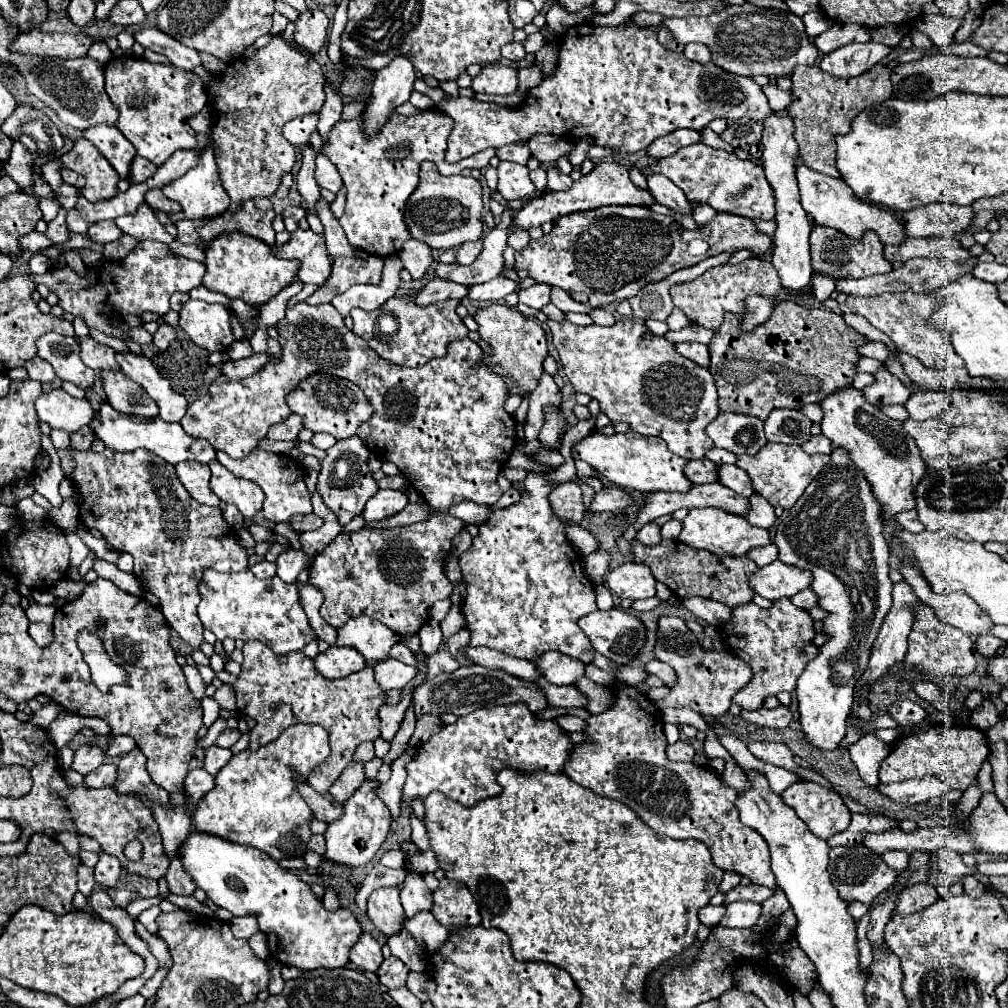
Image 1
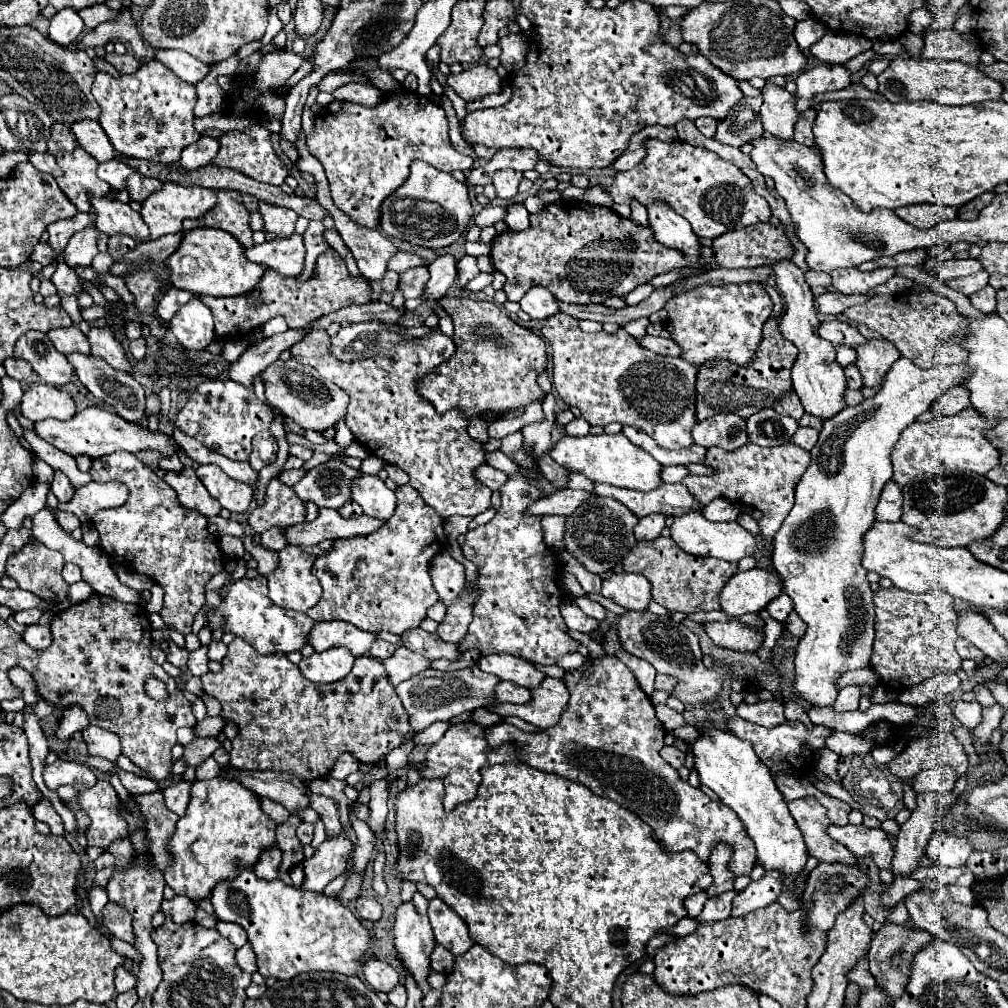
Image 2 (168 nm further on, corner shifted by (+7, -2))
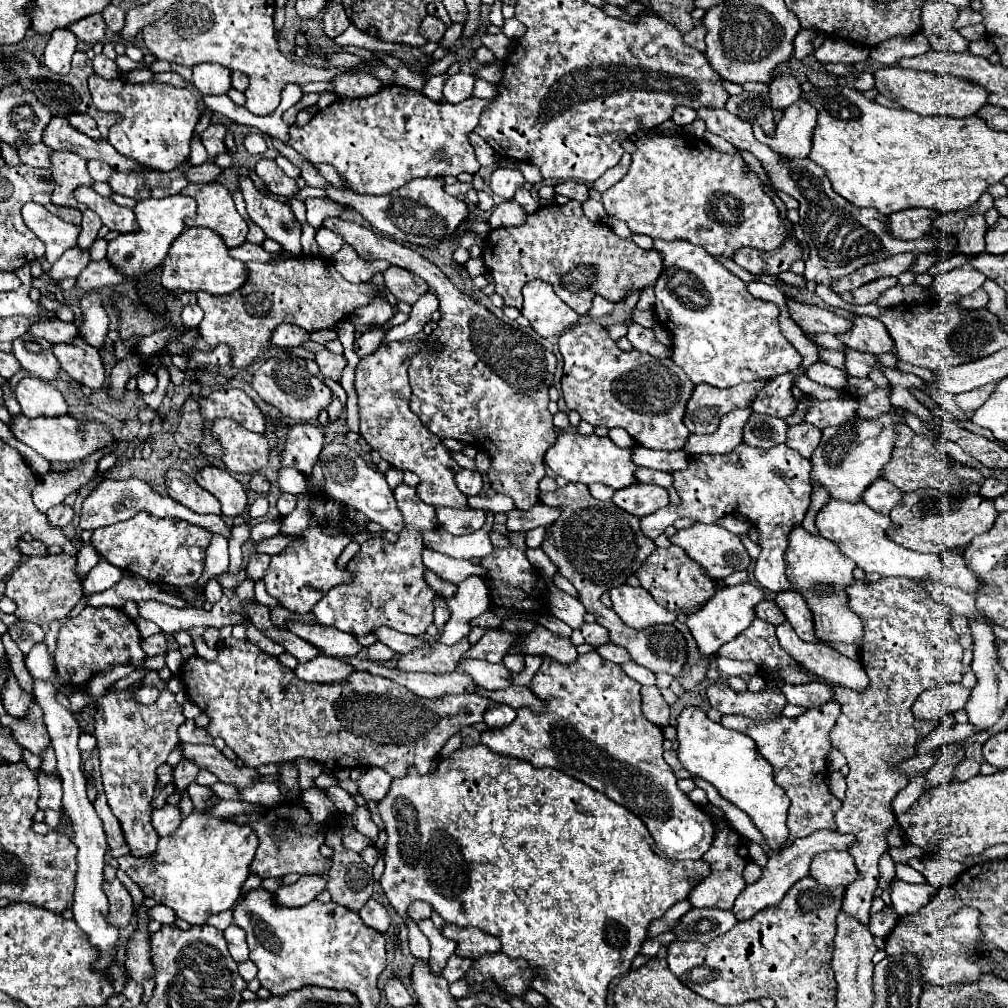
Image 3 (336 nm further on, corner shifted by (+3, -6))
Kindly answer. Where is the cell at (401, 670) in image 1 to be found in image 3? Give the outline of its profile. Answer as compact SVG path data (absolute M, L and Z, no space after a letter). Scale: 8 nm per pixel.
M461 639L453 647L445 647L439 641L427 643L427 647L405 653L399 657L397 669L401 671L429 671L429 673L451 673L459 659L471 649L469 639Z

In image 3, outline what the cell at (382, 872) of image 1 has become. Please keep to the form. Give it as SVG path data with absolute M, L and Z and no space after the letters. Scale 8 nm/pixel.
M413 901L413 903L409 905L407 913L409 913L409 917L411 917L415 923L419 923L419 921L425 921L425 919L431 917L433 907L431 907L429 903L425 903L425 901Z

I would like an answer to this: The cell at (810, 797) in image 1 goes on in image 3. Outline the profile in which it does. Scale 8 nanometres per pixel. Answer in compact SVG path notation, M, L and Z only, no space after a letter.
M826 851L813 857L809 877L827 887L847 887L857 879L857 867L848 851Z

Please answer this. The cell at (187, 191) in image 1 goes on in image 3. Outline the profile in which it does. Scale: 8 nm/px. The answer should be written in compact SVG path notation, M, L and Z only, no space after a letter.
M171 195L171 197L163 197L163 199L139 201L133 209L135 216L137 216L139 231L123 233L117 239L109 241L107 261L119 273L123 273L125 277L131 277L131 279L137 279L137 277L149 273L151 269L161 265L161 261L165 259L171 243L185 229L183 219L185 217L195 217L195 209L197 209L197 203L191 197L183 197L183 195Z

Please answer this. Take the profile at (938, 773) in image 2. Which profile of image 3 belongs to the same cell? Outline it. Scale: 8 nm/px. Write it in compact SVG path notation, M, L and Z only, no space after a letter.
M963 759L959 765L957 765L957 771L955 771L955 779L957 781L967 781L971 777L975 777L979 773L979 767L981 763L973 761L973 759Z

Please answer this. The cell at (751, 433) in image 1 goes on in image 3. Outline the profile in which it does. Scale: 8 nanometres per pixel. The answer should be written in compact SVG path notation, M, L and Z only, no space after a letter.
M735 409L727 415L721 417L719 429L711 435L689 435L683 451L689 455L699 455L699 453L729 453L733 451L743 439L741 439L741 429L747 423L751 411L745 409Z

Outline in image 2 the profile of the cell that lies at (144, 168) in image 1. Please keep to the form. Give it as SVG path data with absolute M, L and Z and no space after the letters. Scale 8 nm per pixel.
M111 159L107 163L101 163L99 169L97 169L99 179L107 181L115 189L127 189L127 179L133 173L137 173L137 171L133 171L133 167L129 167L127 163L121 163L117 159Z

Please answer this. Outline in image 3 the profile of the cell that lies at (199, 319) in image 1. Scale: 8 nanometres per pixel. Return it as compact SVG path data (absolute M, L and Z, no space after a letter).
M185 305L181 317L183 317L183 325L189 327L189 331L197 329L201 319L203 319L203 309L199 305Z

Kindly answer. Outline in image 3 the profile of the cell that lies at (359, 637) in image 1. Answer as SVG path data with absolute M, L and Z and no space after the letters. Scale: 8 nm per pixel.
M289 623L289 631L299 635L301 639L309 641L317 649L321 649L329 657L355 657L361 651L361 645L351 633L337 631L337 627L325 627L319 623Z

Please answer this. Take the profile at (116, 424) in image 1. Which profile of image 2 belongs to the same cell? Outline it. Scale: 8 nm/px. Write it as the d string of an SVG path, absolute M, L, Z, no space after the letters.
M89 407L85 411L79 411L69 421L55 421L55 419L39 421L39 423L35 423L35 427L37 427L39 437L43 437L47 443L55 445L57 449L61 449L63 453L67 453L71 457L77 457L81 453L85 453L89 457L103 457L103 455L109 455L117 449L123 449L129 453L159 451L165 457L183 453L181 447L177 447L177 443L173 443L171 435L165 435L161 431L149 431L147 427L141 427L139 423L125 421L119 415L105 411L105 409L99 409L99 407Z

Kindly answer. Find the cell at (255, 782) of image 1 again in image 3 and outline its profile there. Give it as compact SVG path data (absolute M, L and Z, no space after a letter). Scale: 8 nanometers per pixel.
M193 781L187 793L195 811L177 827L177 831L161 837L157 851L153 851L147 859L137 859L133 855L123 855L121 859L129 863L123 871L135 885L139 885L139 889L145 889L145 897L173 909L177 919L183 919L189 925L205 925L209 915L231 909L241 897L241 885L249 877L249 865L259 839L247 825L237 825L203 813L209 807L205 801L213 795L211 789Z

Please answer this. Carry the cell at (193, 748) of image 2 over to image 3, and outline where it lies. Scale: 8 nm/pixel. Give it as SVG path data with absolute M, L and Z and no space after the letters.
M179 761L179 765L177 765L175 771L173 771L175 791L177 791L177 793L183 793L183 791L189 787L189 783L195 781L197 773L199 773L199 767L197 767L195 763L191 763L191 761Z

